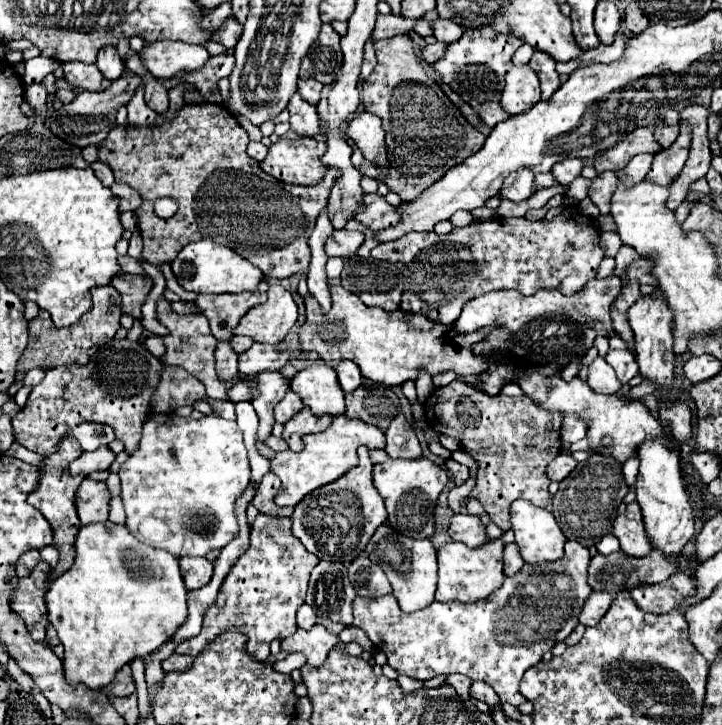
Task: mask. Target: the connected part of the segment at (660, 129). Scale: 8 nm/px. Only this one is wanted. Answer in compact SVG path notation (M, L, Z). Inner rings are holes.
M657 123L657 127L655 127L655 139L659 141L659 145L663 149L669 149L675 143L677 133L679 133L679 127L677 125L675 127L667 127L665 123Z

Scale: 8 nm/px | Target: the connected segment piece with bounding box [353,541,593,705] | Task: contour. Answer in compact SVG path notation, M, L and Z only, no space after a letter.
M567 541L563 559L553 563L537 563L537 565L525 563L521 571L517 571L511 577L505 577L503 585L497 591L493 591L493 595L489 595L487 599L479 599L473 603L433 601L429 607L415 613L403 613L397 599L393 599L393 593L377 599L355 597L353 627L359 627L365 631L365 635L373 641L373 645L387 655L389 665L397 669L399 675L407 675L423 681L435 675L463 673L473 681L485 681L487 685L491 685L499 695L501 703L521 705L527 701L519 691L523 673L529 667L537 665L543 653L551 651L553 645L563 641L579 623L579 613L585 605L585 599L593 591L587 583L589 559L591 557L587 547L583 547L577 541Z

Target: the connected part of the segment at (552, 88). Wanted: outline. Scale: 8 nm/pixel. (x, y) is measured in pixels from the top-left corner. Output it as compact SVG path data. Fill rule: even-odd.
M535 51L533 57L531 57L531 67L537 71L537 77L541 81L541 93L543 93L543 101L545 99L551 99L551 95L557 91L557 87L561 85L559 81L559 75L555 71L555 59L541 53L541 51Z

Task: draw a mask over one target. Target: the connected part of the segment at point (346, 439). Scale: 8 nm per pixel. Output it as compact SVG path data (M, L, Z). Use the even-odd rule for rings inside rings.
M345 415L333 417L333 423L329 429L313 435L303 437L305 449L301 453L295 453L291 449L277 453L271 461L271 471L281 479L281 489L275 497L275 503L279 507L283 505L297 505L305 495L315 491L321 485L327 485L341 477L345 471L349 471L357 463L357 447L365 445L369 449L383 449L385 447L385 433L369 423L347 419Z

